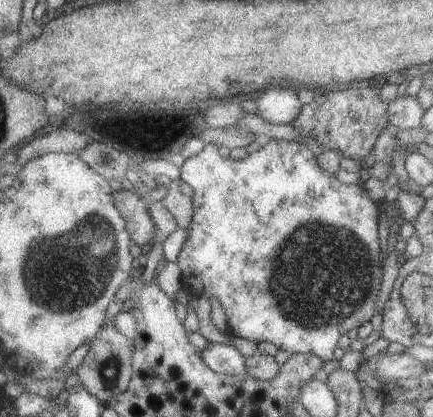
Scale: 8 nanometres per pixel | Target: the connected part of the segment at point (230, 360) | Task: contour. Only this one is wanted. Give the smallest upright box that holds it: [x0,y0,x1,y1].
[199,342,251,376]

